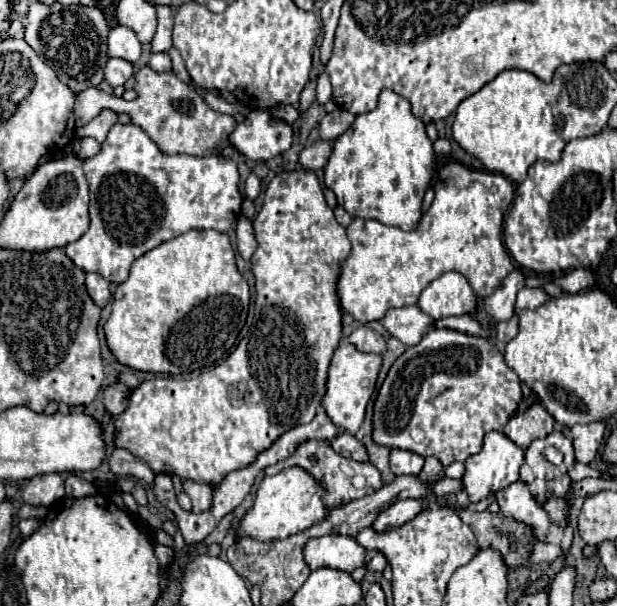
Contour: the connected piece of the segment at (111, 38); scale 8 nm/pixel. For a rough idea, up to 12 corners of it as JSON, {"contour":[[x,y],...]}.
{"contour":[[116,26],[108,34],[108,56],[140,58],[134,30]]}

